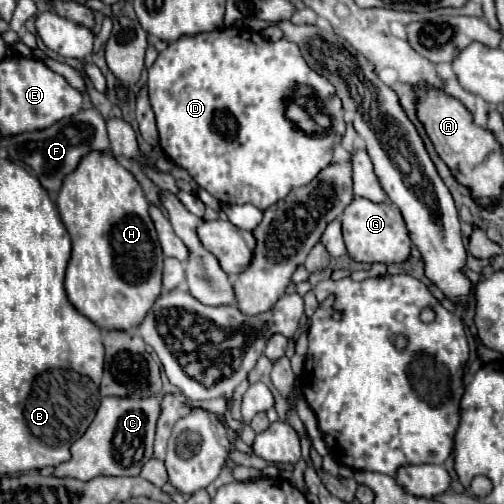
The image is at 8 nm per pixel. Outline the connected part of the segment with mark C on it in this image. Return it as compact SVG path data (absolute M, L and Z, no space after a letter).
M102 398L90 428L70 446L72 458L54 468L60 478L92 480L96 476L138 476L142 466L152 458L154 428L160 416L160 402L148 400L116 400Z

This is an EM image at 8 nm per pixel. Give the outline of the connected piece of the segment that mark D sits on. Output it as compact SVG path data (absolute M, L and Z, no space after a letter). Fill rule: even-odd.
M222 28L196 36L182 36L168 44L148 68L150 104L156 114L160 148L180 168L184 168L200 188L210 192L222 204L254 204L260 210L282 200L290 190L306 186L320 170L324 170L332 156L330 148L340 142L340 126L344 108L336 96L336 88L318 72L314 72L300 54L298 44L282 38L270 42L260 38L258 32ZM292 84L308 84L320 96L320 108L332 118L332 132L322 136L304 136L296 132L292 122L284 116L284 96L292 92Z

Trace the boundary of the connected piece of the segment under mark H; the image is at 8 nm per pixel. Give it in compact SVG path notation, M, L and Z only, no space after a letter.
M90 152L80 160L76 172L64 178L58 194L58 212L72 238L72 258L66 268L64 288L70 304L90 318L100 330L132 330L142 324L148 310L162 292L164 254L148 214L148 202L134 176L108 152Z

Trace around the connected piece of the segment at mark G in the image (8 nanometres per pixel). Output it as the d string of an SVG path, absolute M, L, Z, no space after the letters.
M366 198L352 200L350 206L340 216L342 222L342 234L348 248L348 254L356 262L382 262L382 264L398 264L404 262L410 256L410 240L404 226L404 218L400 216L400 210L394 208L390 202L374 204Z

